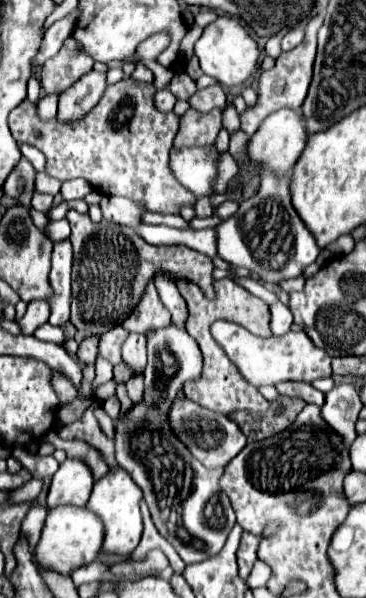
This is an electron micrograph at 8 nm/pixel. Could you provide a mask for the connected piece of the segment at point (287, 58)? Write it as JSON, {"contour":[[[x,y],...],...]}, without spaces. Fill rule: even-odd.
{"contour":[[[319,16],[311,18],[309,24],[305,26],[303,42],[297,48],[293,48],[291,52],[283,52],[271,70],[261,72],[257,102],[253,106],[247,106],[247,110],[241,114],[241,130],[247,136],[251,136],[271,112],[275,112],[279,108],[291,108],[291,110],[301,108],[301,104],[308,94],[311,76],[313,76],[313,60],[317,53],[317,30],[321,28],[321,24],[323,24],[323,20]]]}

